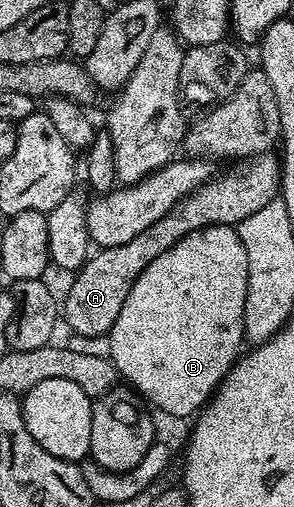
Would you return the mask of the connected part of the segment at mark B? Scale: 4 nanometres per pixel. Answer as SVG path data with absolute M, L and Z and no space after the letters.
M210 225L185 235L181 243L169 247L165 255L157 255L141 271L125 299L125 307L121 307L121 315L117 315L117 323L113 323L109 356L120 378L148 406L156 405L171 417L194 418L241 356L245 345L243 320L248 287L249 259L238 228Z

